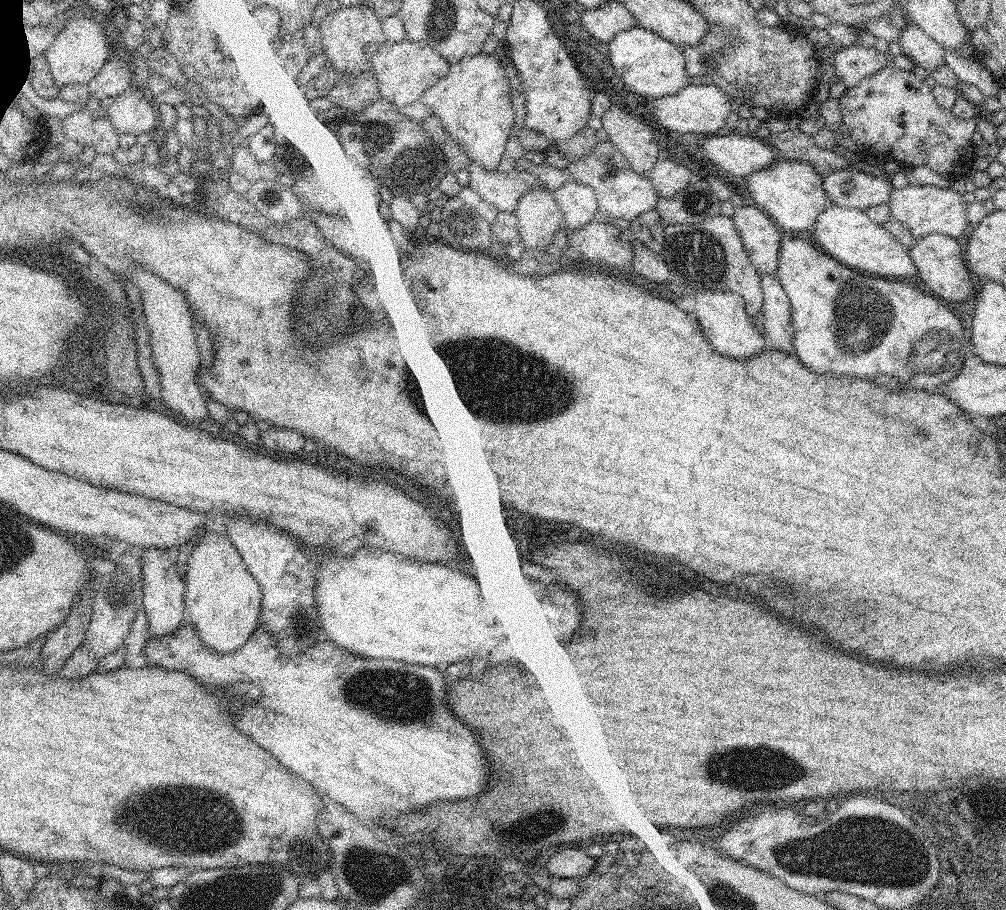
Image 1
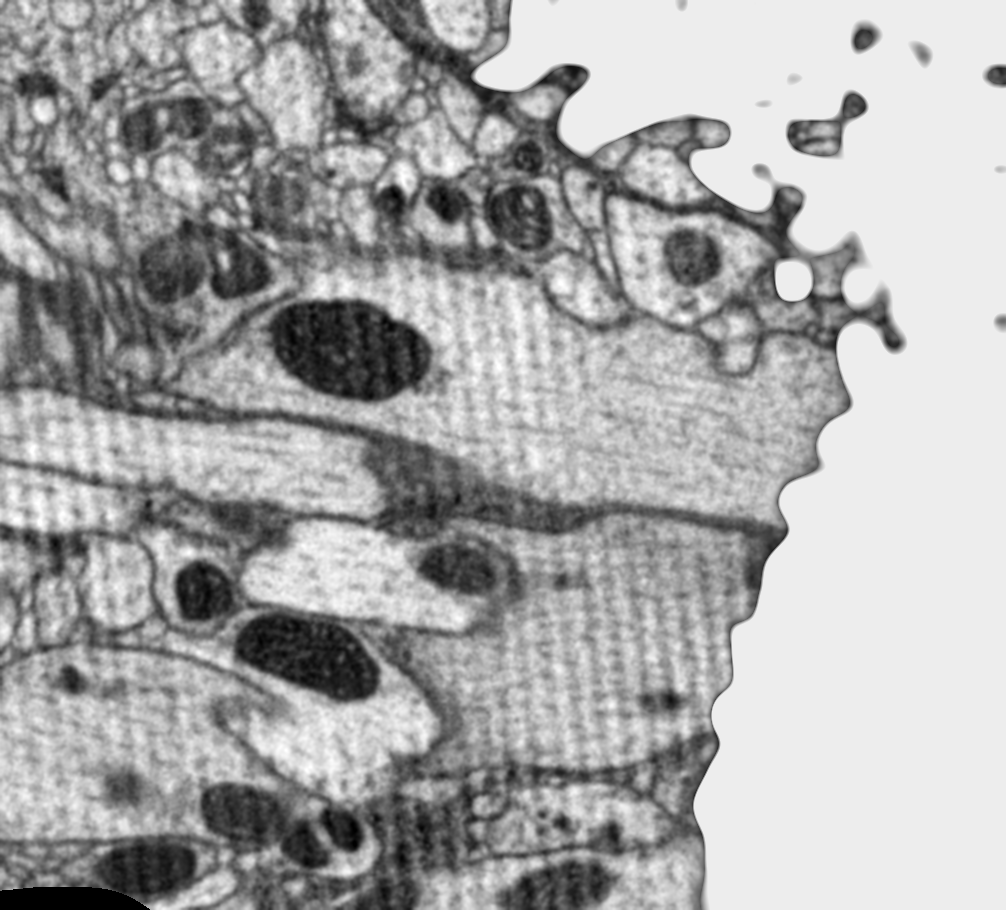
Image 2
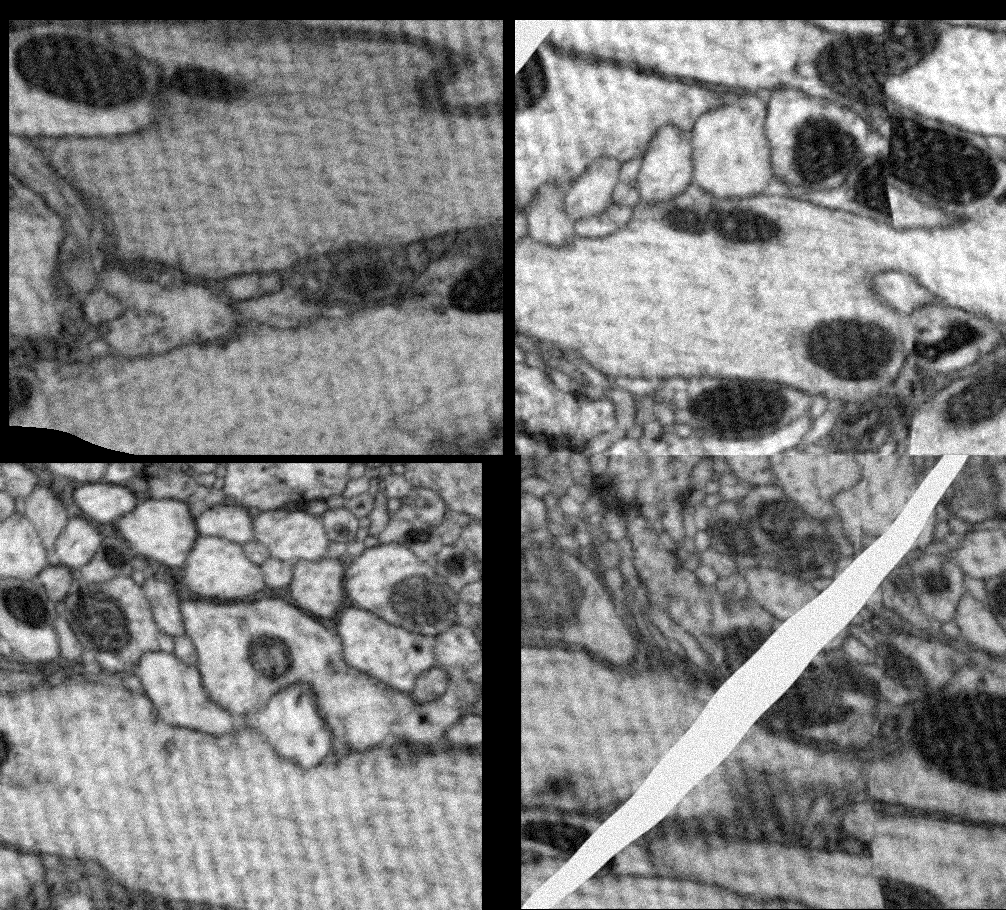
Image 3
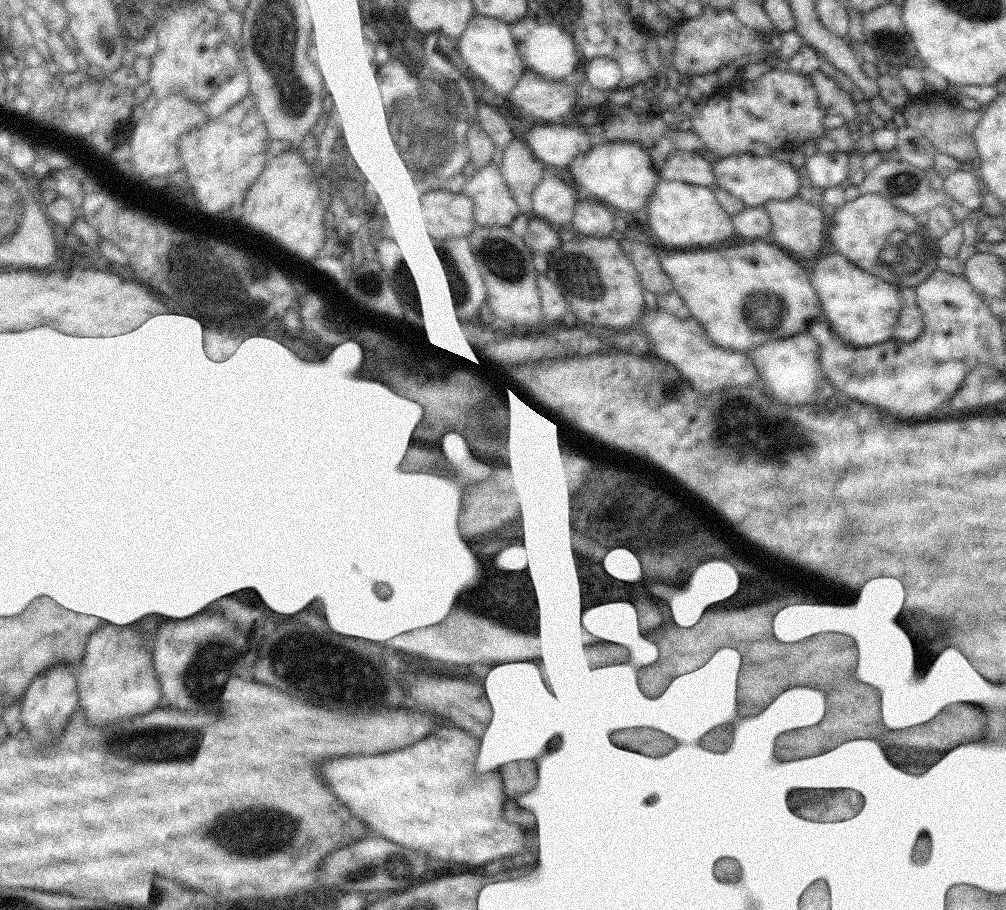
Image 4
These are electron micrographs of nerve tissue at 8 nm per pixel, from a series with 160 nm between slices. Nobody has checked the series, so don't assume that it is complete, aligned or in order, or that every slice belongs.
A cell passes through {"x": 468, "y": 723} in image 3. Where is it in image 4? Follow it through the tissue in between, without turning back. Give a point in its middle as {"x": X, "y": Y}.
{"x": 983, "y": 386}

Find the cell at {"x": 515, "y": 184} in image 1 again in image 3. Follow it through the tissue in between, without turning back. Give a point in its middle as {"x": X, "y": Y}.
{"x": 981, "y": 554}

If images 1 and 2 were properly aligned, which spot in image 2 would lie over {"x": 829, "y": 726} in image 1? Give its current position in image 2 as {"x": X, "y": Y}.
{"x": 710, "y": 655}

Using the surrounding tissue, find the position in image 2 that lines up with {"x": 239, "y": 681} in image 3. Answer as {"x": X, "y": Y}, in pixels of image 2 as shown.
{"x": 667, "y": 283}

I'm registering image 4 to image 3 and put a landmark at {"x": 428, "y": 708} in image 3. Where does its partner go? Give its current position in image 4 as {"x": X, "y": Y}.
{"x": 922, "y": 357}

